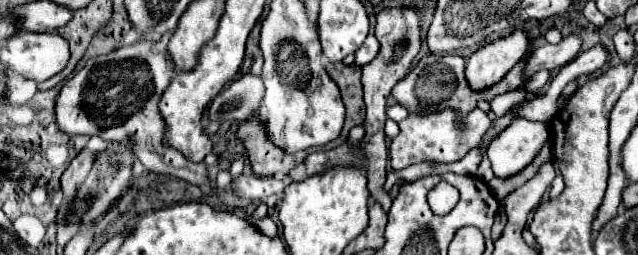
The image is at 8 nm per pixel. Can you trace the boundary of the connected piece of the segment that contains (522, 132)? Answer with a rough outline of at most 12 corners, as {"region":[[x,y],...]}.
{"region":[[516,119],[488,147],[496,177],[534,161],[544,123]]}

